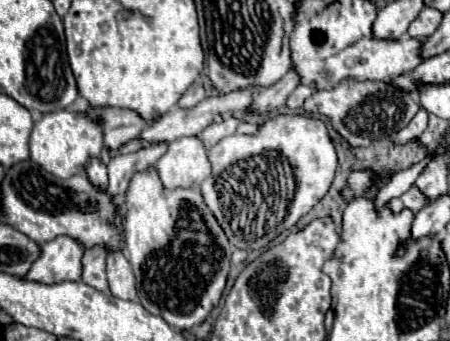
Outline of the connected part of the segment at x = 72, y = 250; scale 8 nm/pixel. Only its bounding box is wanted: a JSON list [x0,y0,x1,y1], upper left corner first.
[25,237,85,283]

